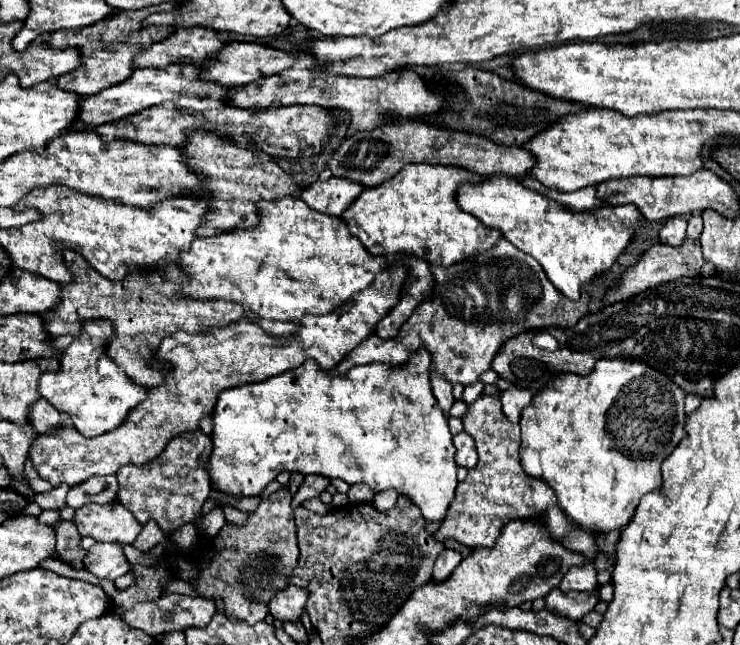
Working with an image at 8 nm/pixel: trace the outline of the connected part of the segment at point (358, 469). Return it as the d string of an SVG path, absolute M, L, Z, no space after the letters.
M418 349L416 353L412 353L412 357L408 359L408 363L400 365L400 367L390 367L390 365L380 365L380 363L370 363L370 365L360 365L360 367L352 367L348 373L344 375L334 375L328 373L324 369L320 369L320 365L316 365L316 361L304 361L300 367L290 369L282 375L270 377L268 381L260 381L256 385L240 385L236 389L226 389L224 393L218 395L216 401L216 409L212 413L212 451L210 457L206 461L206 471L210 473L210 483L212 489L232 495L232 497L258 497L264 487L276 479L278 473L288 471L288 473L302 473L302 475L324 475L324 477L338 477L350 485L354 483L366 483L372 487L372 491L384 491L384 489L396 489L398 493L404 493L412 499L414 505L420 507L422 515L426 521L440 521L446 515L446 509L450 505L450 501L454 499L454 489L458 485L456 481L456 463L454 463L454 445L452 445L452 435L448 429L448 419L444 417L442 409L438 407L438 401L432 393L430 387L430 353L426 349Z

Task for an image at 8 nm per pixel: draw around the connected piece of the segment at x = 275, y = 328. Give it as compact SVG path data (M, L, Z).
M266 319L266 323L260 321L260 325L270 335L290 335L290 333L294 333L298 329L296 323L276 323L276 321L268 321L268 319Z

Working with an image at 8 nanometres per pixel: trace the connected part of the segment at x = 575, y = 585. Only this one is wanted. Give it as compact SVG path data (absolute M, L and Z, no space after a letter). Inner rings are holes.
M582 565L582 567L572 567L562 583L560 583L560 591L562 593L570 593L570 591L594 591L598 587L596 581L596 571L592 565Z

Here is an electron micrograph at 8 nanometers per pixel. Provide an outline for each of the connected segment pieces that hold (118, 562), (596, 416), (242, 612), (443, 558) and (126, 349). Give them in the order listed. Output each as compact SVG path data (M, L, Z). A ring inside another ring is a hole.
M94 543L84 557L84 567L98 579L118 579L130 571L130 563L124 557L122 545L116 543Z
M600 359L588 377L560 373L524 407L520 417L522 467L528 475L544 479L554 489L562 511L582 529L594 533L624 529L640 499L660 489L660 465L686 435L682 427L686 419L684 397L686 393L666 375L636 359Z
M280 489L260 501L258 509L248 515L244 527L234 527L230 523L222 527L220 535L210 541L210 547L216 553L214 563L200 571L200 579L192 583L200 597L222 599L226 615L242 619L248 625L264 621L268 615L268 601L288 585L288 577L300 555L290 503L292 495Z
M444 549L442 553L440 553L440 557L436 559L436 565L434 565L434 581L442 581L442 579L446 579L454 569L456 569L456 565L462 561L462 555L458 553L458 551L454 551L454 549Z
M72 249L62 251L64 263L68 269L72 269L74 279L68 285L62 285L60 305L56 309L50 309L48 313L42 313L44 325L52 337L66 335L66 333L78 333L80 321L84 319L106 319L114 327L114 339L108 343L106 351L108 355L136 381L136 385L148 385L156 387L160 385L162 373L154 371L146 363L152 359L154 351L158 349L160 341L172 331L174 327L184 327L188 321L192 321L194 315L204 315L212 327L224 327L228 325L222 317L222 313L214 311L210 307L210 301L192 301L188 297L178 299L176 289L180 281L180 269L176 269L176 275L168 269L162 271L144 271L144 277L136 273L136 277L126 277L124 281L108 281L102 275L98 275L86 261ZM138 307L138 309L136 309Z

